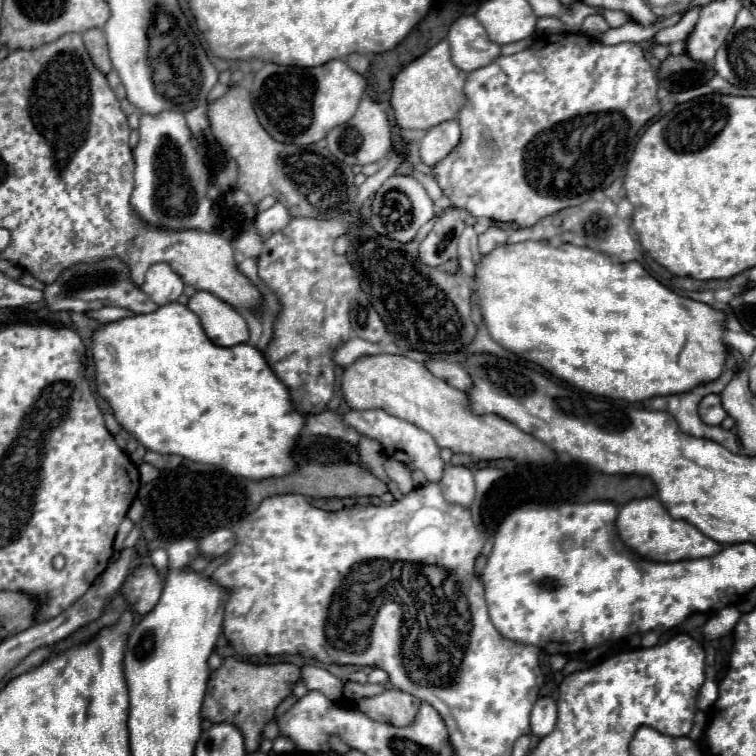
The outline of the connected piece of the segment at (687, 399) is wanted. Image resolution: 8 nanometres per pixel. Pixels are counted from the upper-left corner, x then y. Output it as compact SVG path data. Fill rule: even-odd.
M729 362L719 380L713 380L709 384L699 384L697 388L693 388L693 390L681 394L681 396L667 396L667 398L657 396L657 398L653 398L649 402L649 406L653 410L667 410L667 412L671 412L675 416L681 432L697 436L697 438L707 438L707 440L719 442L727 450L739 454L741 446L739 446L737 438L731 432L723 430L721 426L709 426L709 424L701 422L701 418L697 414L697 406L699 406L701 398L707 396L707 394L721 394L723 388L731 382L731 378L737 372L739 372L739 366L735 366L735 364Z

